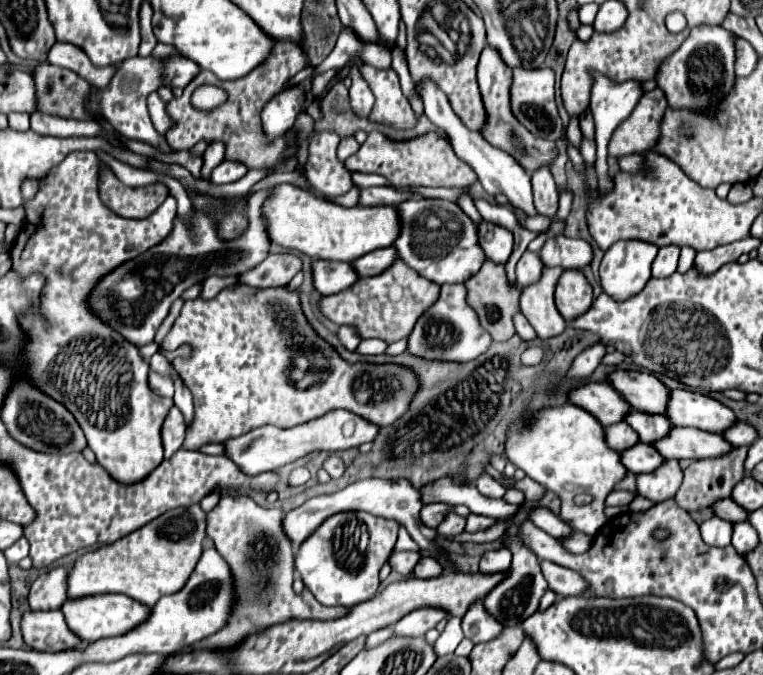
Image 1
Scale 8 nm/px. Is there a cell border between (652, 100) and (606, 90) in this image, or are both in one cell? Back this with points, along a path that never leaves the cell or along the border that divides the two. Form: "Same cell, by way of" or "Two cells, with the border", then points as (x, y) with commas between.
Two cells, with the border (609, 156), (608, 145), (613, 132), (630, 116), (634, 107), (639, 103), (643, 92)

